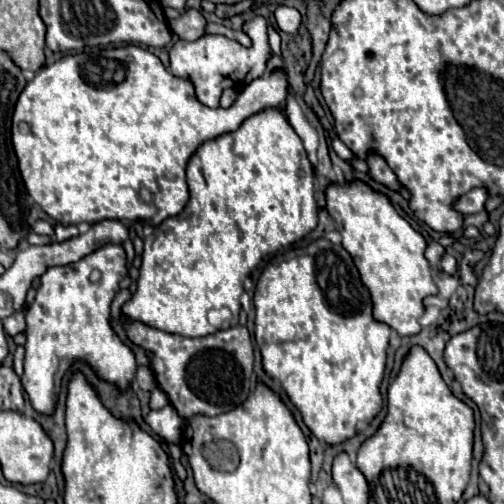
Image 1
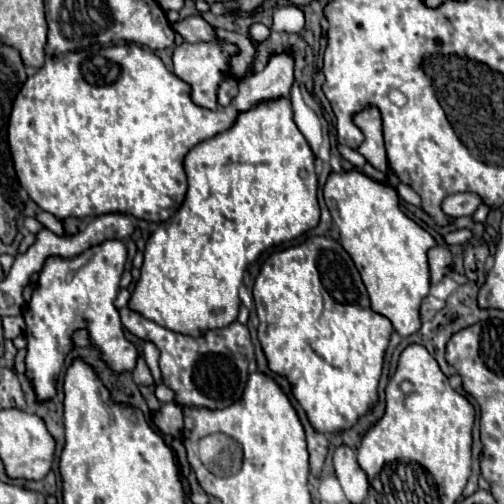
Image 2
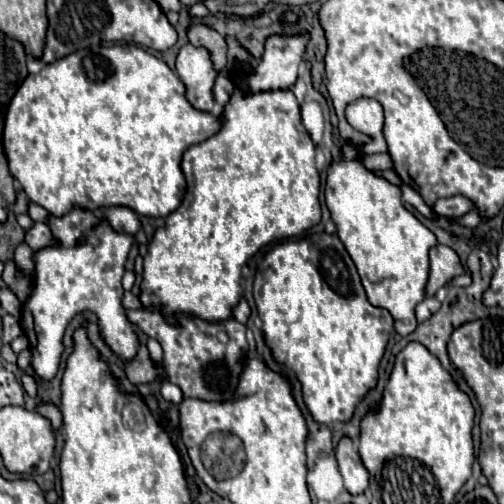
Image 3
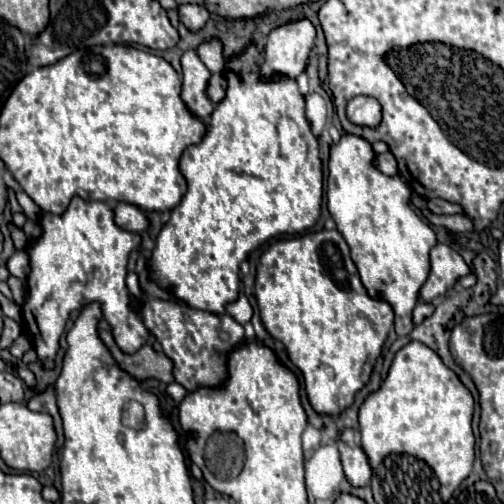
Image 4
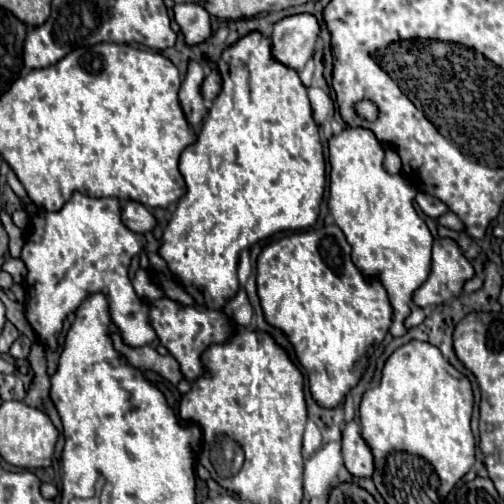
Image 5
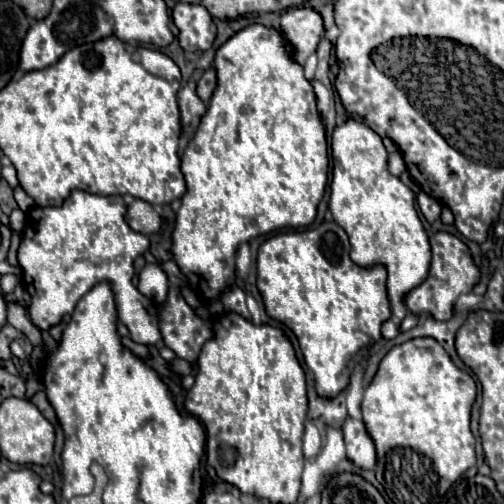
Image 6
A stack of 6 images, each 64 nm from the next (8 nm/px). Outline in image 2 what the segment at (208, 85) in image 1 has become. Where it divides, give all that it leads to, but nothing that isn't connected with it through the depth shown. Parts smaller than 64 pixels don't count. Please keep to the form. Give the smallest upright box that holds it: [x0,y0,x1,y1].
[172,24,270,110]

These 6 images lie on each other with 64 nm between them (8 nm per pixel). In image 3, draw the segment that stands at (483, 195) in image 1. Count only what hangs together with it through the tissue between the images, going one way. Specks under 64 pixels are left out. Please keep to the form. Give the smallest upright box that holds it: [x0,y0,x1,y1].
[434,196,474,218]

